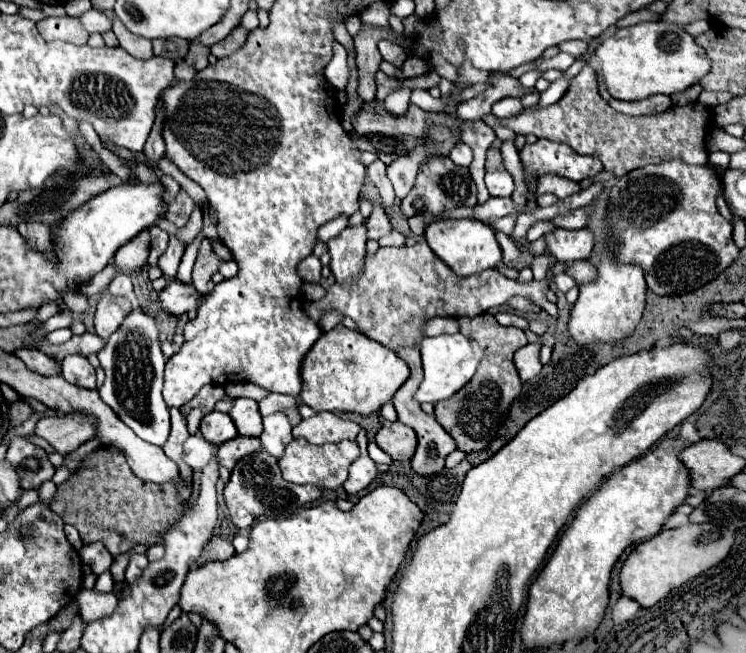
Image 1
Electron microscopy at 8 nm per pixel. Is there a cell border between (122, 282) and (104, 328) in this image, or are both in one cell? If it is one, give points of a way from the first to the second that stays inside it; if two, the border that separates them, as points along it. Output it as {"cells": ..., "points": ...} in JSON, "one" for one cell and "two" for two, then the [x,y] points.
{"cells":"two","points":[[107,289],[113,296],[124,296],[128,299],[131,299]]}

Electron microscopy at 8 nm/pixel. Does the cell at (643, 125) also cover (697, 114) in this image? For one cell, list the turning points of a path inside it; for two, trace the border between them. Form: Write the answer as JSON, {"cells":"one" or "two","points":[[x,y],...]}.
{"cells":"one","points":[[670,121]]}

